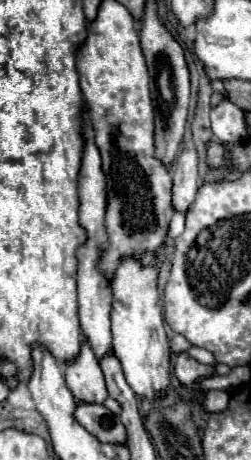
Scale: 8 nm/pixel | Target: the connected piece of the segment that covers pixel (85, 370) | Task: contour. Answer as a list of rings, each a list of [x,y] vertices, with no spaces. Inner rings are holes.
[[[82,337],[80,353],[78,357],[66,361],[66,385],[76,397],[76,401],[86,401],[86,403],[104,403],[108,397],[106,385],[104,385],[104,375],[102,369],[90,353],[90,345],[86,345],[86,337]]]

